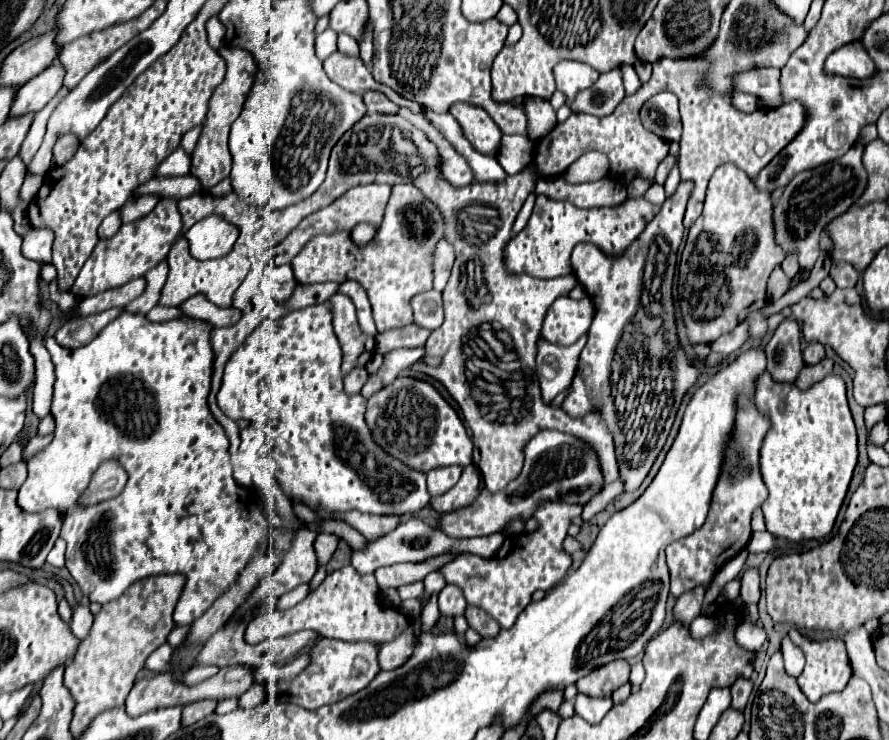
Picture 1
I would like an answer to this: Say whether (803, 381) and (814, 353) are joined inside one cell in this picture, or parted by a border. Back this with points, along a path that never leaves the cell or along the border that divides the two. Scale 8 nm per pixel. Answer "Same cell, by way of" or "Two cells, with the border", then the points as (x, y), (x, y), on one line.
Two cells, with the border (805, 365), (815, 366), (816, 364), (819, 364), (825, 357)

